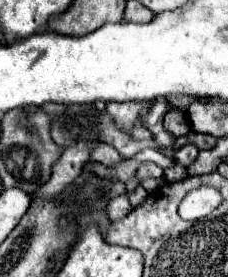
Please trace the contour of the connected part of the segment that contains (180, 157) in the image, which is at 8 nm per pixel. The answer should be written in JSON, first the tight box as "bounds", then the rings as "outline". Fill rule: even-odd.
{"bounds":[175,143,199,167],"outline":[[[187,143],[179,151],[175,151],[175,161],[185,165],[185,167],[189,167],[197,159],[197,153],[199,153],[199,149],[193,143]]]}

